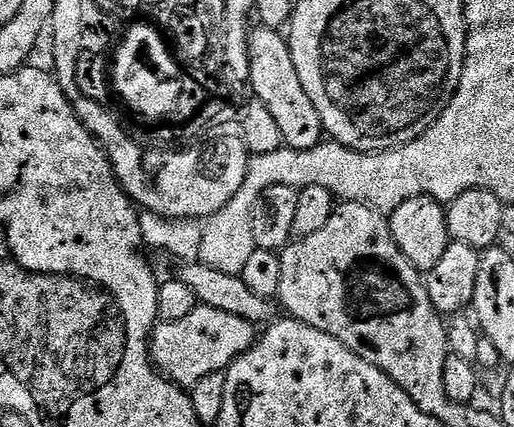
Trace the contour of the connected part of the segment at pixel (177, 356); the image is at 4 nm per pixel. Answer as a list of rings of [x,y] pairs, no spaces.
[[[199,304],[182,321],[159,322],[153,328],[150,354],[162,375],[179,387],[190,389],[206,376],[227,370],[235,356],[251,346],[253,324],[244,318],[223,313],[222,310]]]

